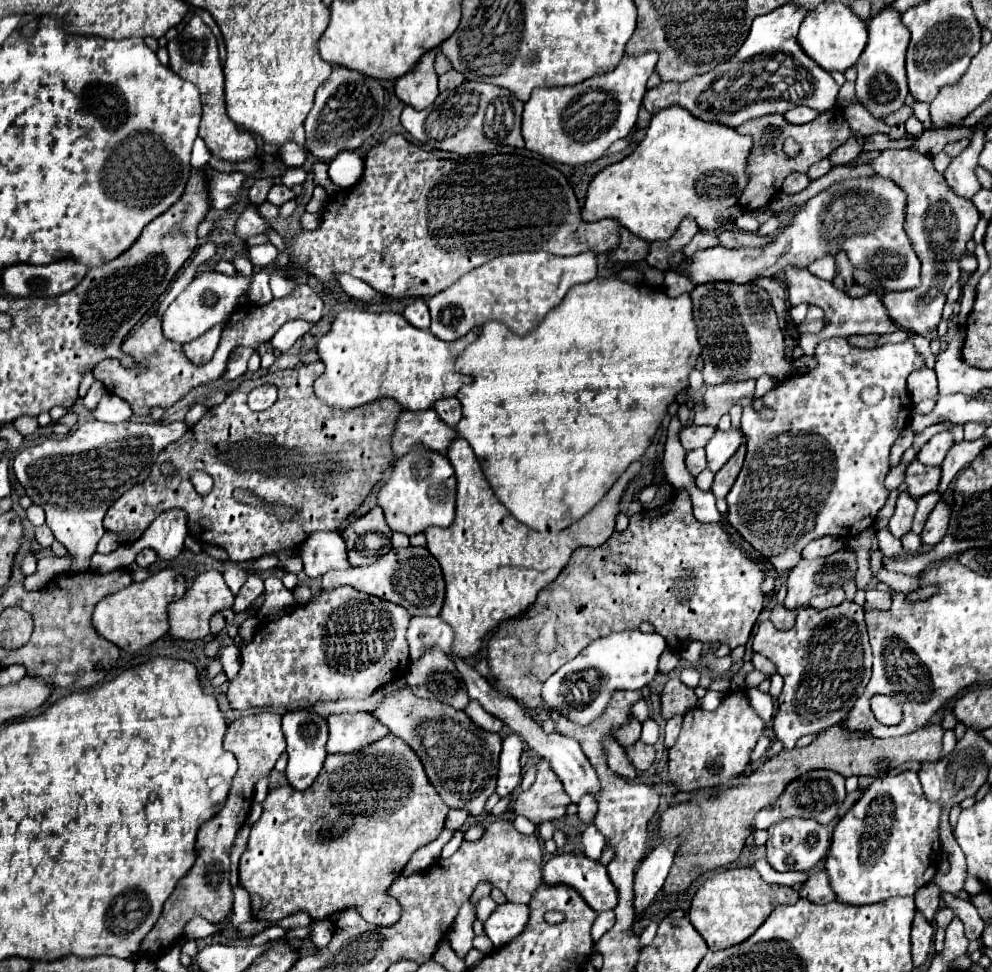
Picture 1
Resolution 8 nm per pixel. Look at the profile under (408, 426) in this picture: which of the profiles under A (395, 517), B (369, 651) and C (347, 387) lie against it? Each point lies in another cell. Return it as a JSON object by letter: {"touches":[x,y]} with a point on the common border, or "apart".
{"A":{"touches":[426,448]},"B":"apart","C":{"touches":[417,411]}}

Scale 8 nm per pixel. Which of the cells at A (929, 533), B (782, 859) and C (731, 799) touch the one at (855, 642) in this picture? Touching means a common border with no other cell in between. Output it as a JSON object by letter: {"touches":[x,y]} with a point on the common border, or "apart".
{"A":"apart","B":"apart","C":{"touches":[828,727]}}

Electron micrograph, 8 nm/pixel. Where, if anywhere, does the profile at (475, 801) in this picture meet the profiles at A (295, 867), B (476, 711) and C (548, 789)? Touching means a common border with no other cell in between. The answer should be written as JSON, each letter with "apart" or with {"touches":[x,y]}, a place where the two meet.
{"A":{"touches":[423,767]},"B":{"touches":[477,724]},"C":"apart"}

